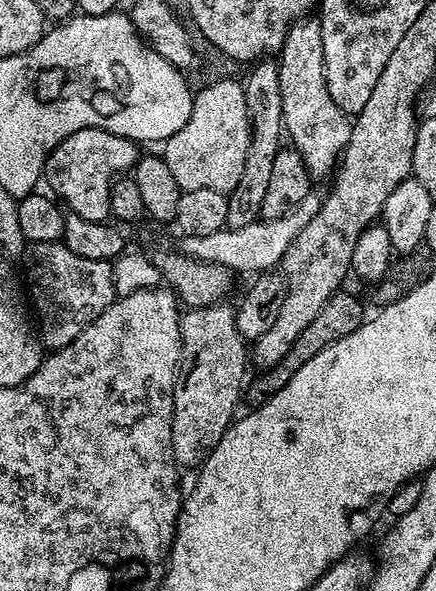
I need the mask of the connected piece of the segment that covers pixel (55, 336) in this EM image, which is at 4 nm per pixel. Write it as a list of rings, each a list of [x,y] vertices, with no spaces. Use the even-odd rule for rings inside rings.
[[[62,241],[30,243],[24,249],[21,270],[37,319],[37,334],[48,351],[73,344],[73,340],[77,340],[77,336],[81,336],[81,332],[85,332],[85,328],[89,328],[89,324],[93,324],[97,316],[117,300],[112,263],[85,260],[85,256],[77,256],[77,252],[69,252]]]

